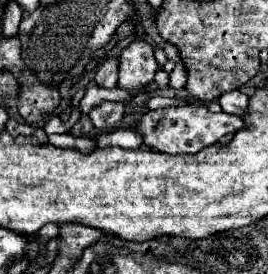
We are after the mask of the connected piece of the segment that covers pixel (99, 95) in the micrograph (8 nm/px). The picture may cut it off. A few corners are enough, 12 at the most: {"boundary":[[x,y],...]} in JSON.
{"boundary":[[90,81],[80,101],[82,113],[102,101],[128,101],[136,93],[120,87],[104,89]]}

